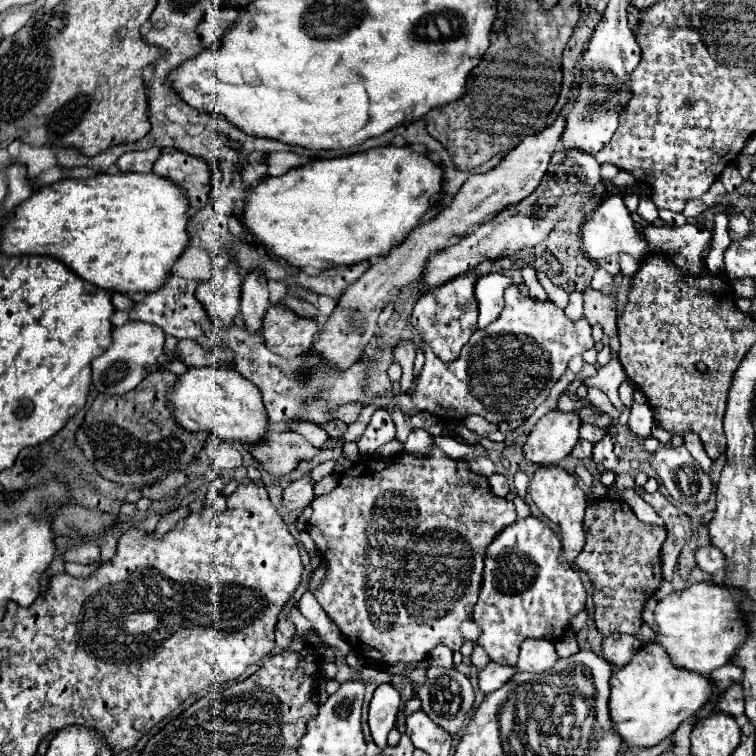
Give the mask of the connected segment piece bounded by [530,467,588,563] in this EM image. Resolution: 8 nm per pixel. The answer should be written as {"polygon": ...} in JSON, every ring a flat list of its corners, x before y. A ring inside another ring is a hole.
{"polygon":[[538,467,532,481,530,481,530,495,536,507,540,509,542,515,546,515,552,523,560,527,560,539,562,539,562,553,560,561,562,563,574,563,576,555,584,547,584,509,586,509,586,495,578,485,578,479,570,473,566,473,560,467]]}

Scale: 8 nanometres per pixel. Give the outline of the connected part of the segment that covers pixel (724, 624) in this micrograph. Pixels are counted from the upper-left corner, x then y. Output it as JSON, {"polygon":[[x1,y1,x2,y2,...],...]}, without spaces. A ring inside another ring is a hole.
{"polygon":[[694,583,680,593,670,593,668,597,660,599,654,609,654,621,656,621,656,643,660,643,670,661,688,671,696,671,700,675,710,675,714,669,726,665,736,647,744,641,744,621,740,619,740,591,728,591,728,587,720,587,714,583]]}

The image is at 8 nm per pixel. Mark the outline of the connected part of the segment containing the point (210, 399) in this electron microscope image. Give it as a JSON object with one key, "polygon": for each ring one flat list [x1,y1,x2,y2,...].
{"polygon":[[188,367,186,373,182,373,176,381,176,385,168,391,168,407,172,409,172,417,188,431,212,431,216,433,222,441,234,443,238,441,240,445,248,447,248,445,256,445,264,433,268,431,268,423,266,423,266,415,264,415,264,403,262,403,262,395,260,389,256,385,252,385,248,379,244,379,238,371,234,369,222,369,222,367]]}

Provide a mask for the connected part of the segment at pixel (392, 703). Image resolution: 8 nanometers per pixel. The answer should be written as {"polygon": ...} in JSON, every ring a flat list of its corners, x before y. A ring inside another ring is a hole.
{"polygon":[[390,683,380,685,374,691,370,713,368,713,370,733,378,747,386,747,386,737,388,737,388,731,396,723,398,709,400,709,400,693]]}

